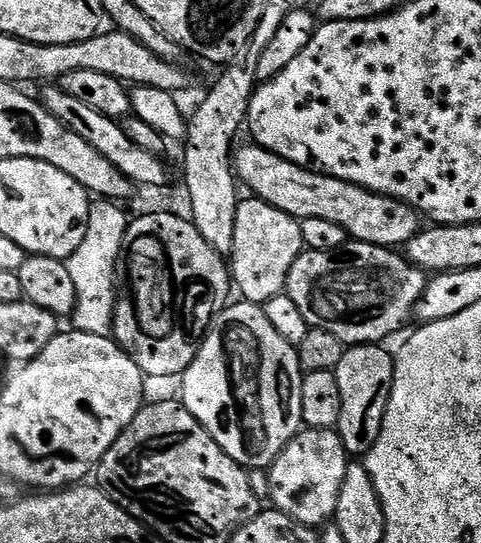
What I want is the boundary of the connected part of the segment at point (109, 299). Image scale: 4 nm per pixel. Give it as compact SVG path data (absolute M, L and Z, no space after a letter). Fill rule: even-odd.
M98 199L89 205L87 235L79 250L68 258L71 278L75 281L77 308L71 317L72 327L78 332L109 336L113 330L113 307L117 304L117 259L122 259L125 235L129 229L130 217L120 203Z

